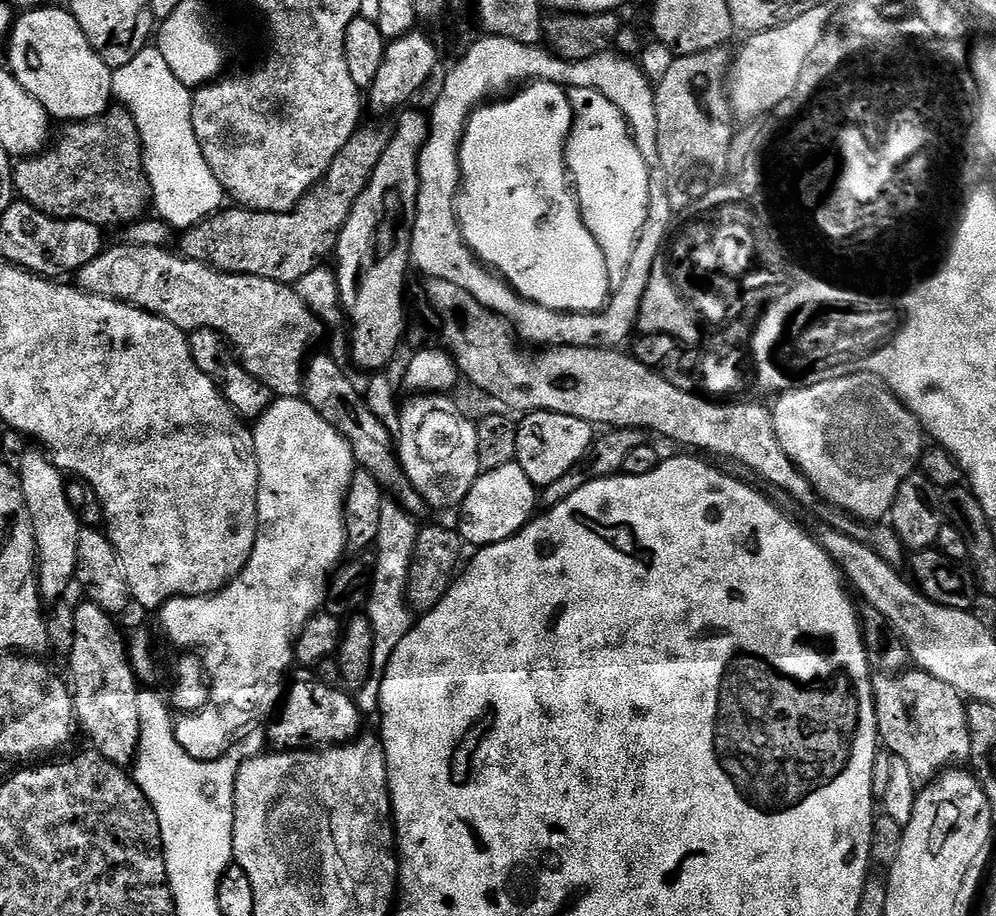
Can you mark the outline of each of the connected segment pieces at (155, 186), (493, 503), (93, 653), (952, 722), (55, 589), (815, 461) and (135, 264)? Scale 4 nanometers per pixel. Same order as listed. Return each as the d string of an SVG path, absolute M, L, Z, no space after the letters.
M159 47L142 49L126 66L113 71L112 95L132 115L138 128L155 215L169 229L183 230L221 211L226 193L218 178L214 178L214 170L210 170L194 134L192 92L174 78L174 70L170 70L166 58L162 58Z
M515 462L498 466L498 470L481 472L466 494L463 504L459 505L458 535L465 545L476 544L477 549L509 540L533 519L537 511L535 508L538 508L538 489L530 482L530 478L526 478L526 470L522 470L522 466Z
M83 602L76 608L76 617L72 620L72 653L68 656L68 672L72 675L72 680L70 679L70 691L72 694L72 711L74 713L75 723L78 725L82 731L88 735L88 740L91 747L100 755L102 758L106 758L110 762L117 764L119 766L128 766L133 763L134 757L136 755L136 746L140 742L140 723L138 722L138 694L141 689L138 687L138 681L136 678L136 673L132 670L132 663L130 661L129 653L126 651L126 646L118 640L118 636L112 626L114 624L113 617L109 616L107 612L103 612L98 605L91 602Z
M905 670L899 676L882 676L879 674L873 675L872 678L872 693L874 694L874 702L876 703L876 730L879 739L882 741L883 747L891 752L895 759L906 762L906 767L910 769L910 778L914 778L917 786L927 786L940 775L941 771L949 767L948 764L953 760L953 765L960 766L960 764L969 759L972 755L970 750L970 730L968 729L968 704L965 697L960 695L958 690L954 690L954 686L946 686L946 682L938 682L938 678L934 678L930 674L921 672L919 670Z
M28 450L22 458L19 470L24 505L32 519L32 533L36 539L38 583L40 595L45 601L56 600L73 583L76 574L76 547L82 527L77 509L67 500L66 480L59 468L43 451Z
M850 374L842 378L834 378L826 382L811 384L805 388L795 388L793 392L785 392L777 395L775 400L776 404L774 403L774 407L772 408L772 421L774 422L774 430L778 436L778 442L782 446L782 450L800 467L801 474L816 489L817 497L821 501L827 502L831 507L842 512L847 512L849 516L861 522L883 521L891 513L894 494L898 494L898 486L902 486L902 482L906 482L906 478L917 471L918 461L926 451L926 443L924 444L926 433L920 426L919 418L888 389L888 385L884 381L870 374Z
M121 242L117 248L105 247L94 262L86 262L86 266L80 268L79 287L91 296L105 296L111 300L121 300L123 304L132 304L185 330L216 332L230 345L239 364L258 382L262 382L273 397L299 397L302 392L302 365L309 355L308 343L312 340L312 331L318 327L318 320L298 296L295 287L279 284L270 278L231 276L228 272L207 268L179 254L171 256L168 251L167 247L138 246L127 242Z

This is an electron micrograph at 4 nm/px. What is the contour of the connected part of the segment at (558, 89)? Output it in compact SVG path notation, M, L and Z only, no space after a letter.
M545 80L529 83L507 98L477 107L468 117L460 143L456 221L464 245L472 256L502 278L519 299L529 300L551 312L591 314L602 311L609 302L610 293L606 258L583 224L565 165L572 119L567 91L561 85Z

